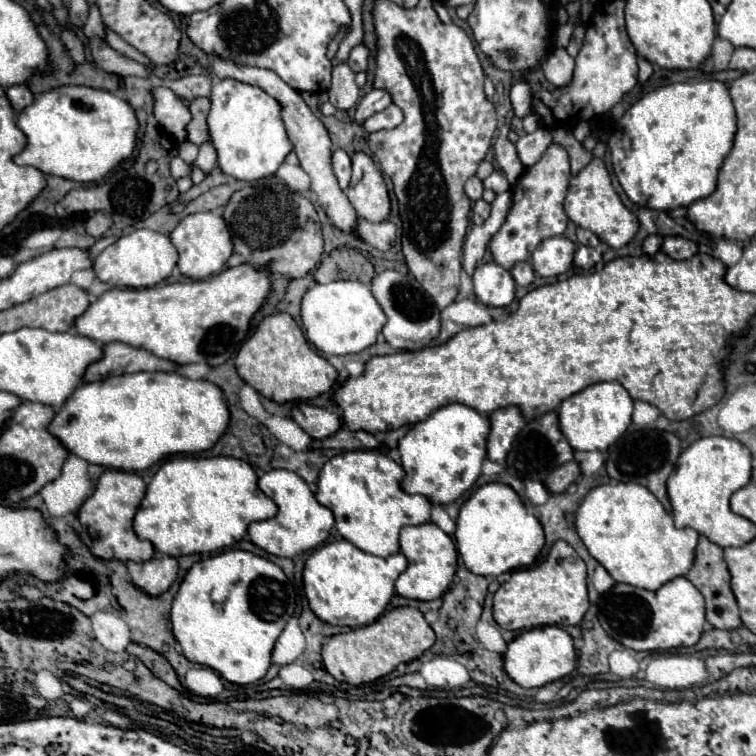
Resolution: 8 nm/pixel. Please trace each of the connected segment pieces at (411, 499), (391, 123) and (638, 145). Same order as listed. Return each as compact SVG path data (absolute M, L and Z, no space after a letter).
M353 450L333 456L319 474L317 500L335 514L339 534L363 552L375 556L391 556L401 550L399 532L403 526L431 522L433 504L419 494L401 490L405 470L393 458L375 450Z
M391 104L389 108L373 114L369 120L365 120L365 130L367 132L379 132L379 130L385 130L385 128L395 128L403 122L403 112L399 106Z
M719 80L661 86L635 102L609 138L613 170L625 194L651 210L675 210L711 196L737 132L729 86Z

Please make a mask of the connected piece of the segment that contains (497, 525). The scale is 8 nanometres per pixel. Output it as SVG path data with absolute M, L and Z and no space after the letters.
M501 482L477 488L461 506L455 540L465 566L479 576L499 576L513 568L531 566L545 546L545 534L539 518L529 514L517 492Z

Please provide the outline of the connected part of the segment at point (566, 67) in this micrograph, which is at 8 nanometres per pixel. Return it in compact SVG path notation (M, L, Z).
M557 48L555 52L549 54L547 62L545 62L545 68L543 68L543 74L545 74L545 80L553 86L563 86L569 82L569 76L575 68L575 62L573 58L565 52L565 48Z

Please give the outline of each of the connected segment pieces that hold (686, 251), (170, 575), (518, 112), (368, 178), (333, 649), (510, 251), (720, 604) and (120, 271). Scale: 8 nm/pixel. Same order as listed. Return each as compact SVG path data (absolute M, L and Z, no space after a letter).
M667 236L663 242L663 252L675 260L685 260L697 254L697 244L681 236Z
M157 554L155 558L139 564L139 562L125 562L129 568L129 576L137 588L149 592L149 596L159 596L169 590L178 575L178 561L173 556Z
M515 82L511 88L511 104L517 118L525 118L531 114L531 86L525 82Z
M363 152L353 154L351 160L353 178L349 188L345 190L349 202L357 210L359 218L365 218L369 222L387 220L391 212L391 202L381 172L373 164L373 160Z
M393 608L369 626L331 636L329 642L323 646L323 664L333 678L359 686L383 678L385 674L393 672L401 662L411 662L419 658L433 644L435 632L417 608Z
M551 144L545 150L545 154L541 156L541 160L535 166L527 168L521 174L521 178L517 180L517 184L511 186L513 206L509 210L505 224L489 242L489 250L493 254L493 260L499 266L511 270L513 264L517 264L521 260L529 260L533 250L537 248L537 244L541 244L541 240L561 236L565 232L569 218L563 210L563 200L567 194L569 180L571 180L569 154L565 148Z
M705 536L699 538L697 550L695 550L695 564L693 568L687 572L687 580L703 594L705 598L705 608L707 608L707 622L713 624L719 630L733 630L741 626L741 618L739 618L739 608L737 608L737 600L735 594L731 590L731 574L727 570L727 562L723 558L723 548L709 542Z
M135 230L127 236L121 236L115 244L105 248L99 258L93 262L93 270L99 280L111 282L117 288L149 288L163 282L171 270L177 266L177 248L171 244L167 234L153 230Z

